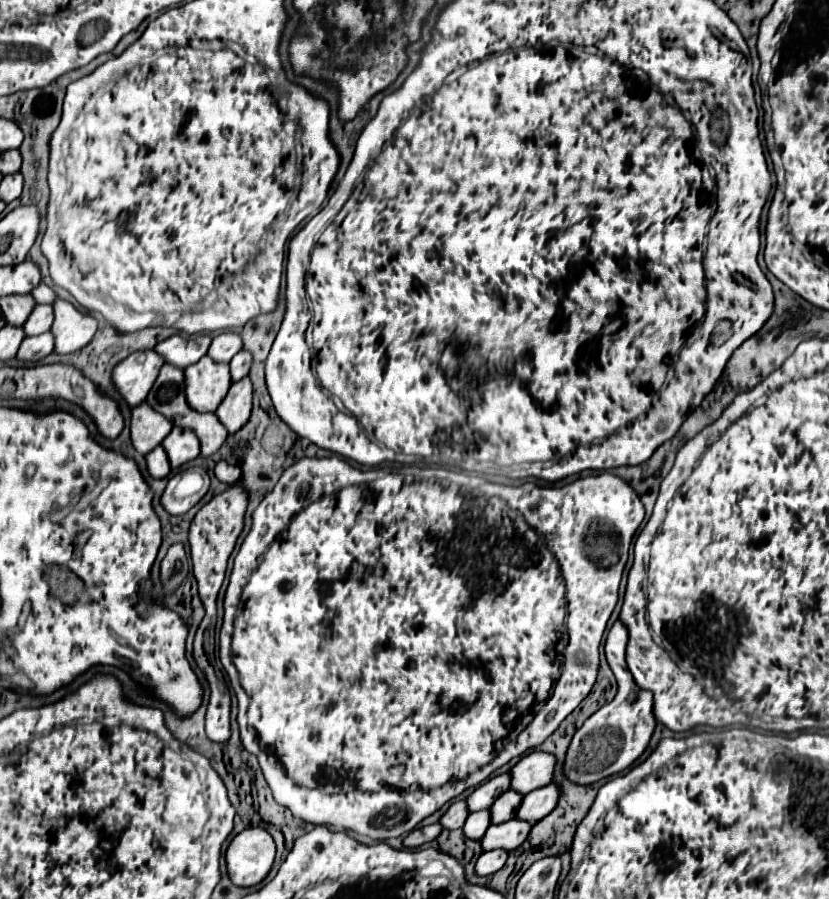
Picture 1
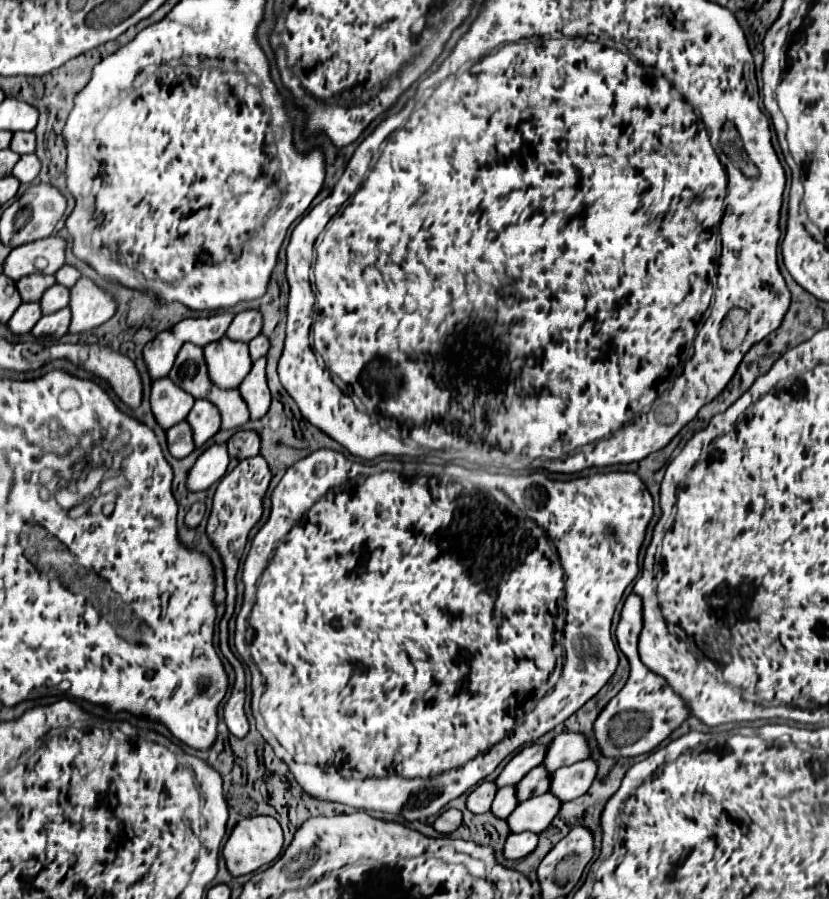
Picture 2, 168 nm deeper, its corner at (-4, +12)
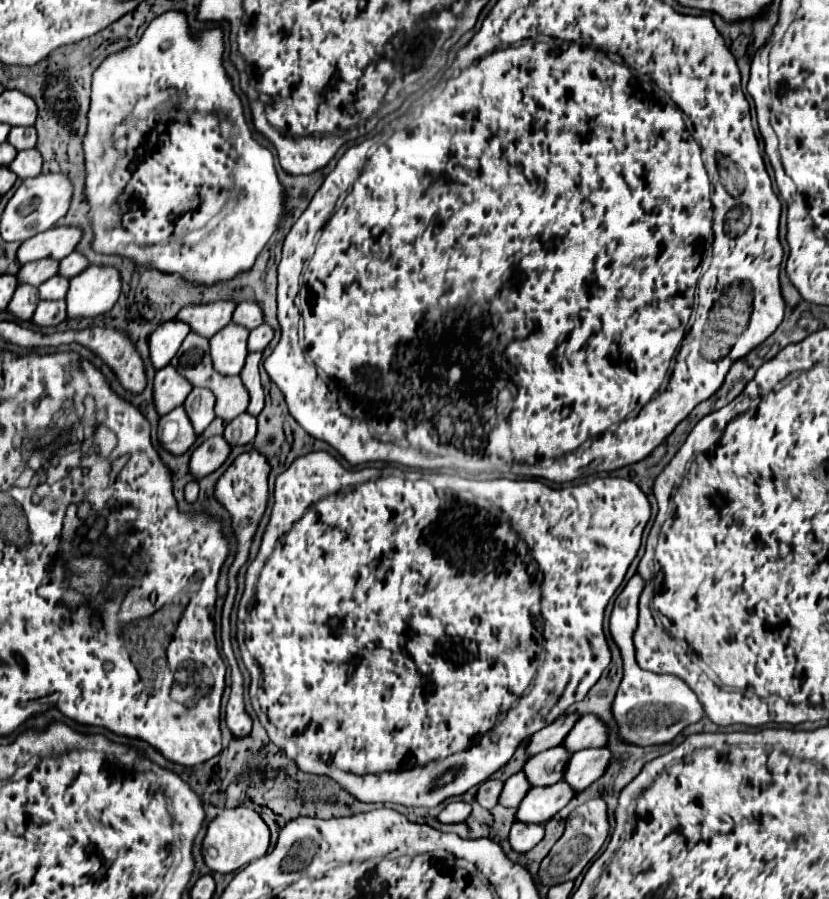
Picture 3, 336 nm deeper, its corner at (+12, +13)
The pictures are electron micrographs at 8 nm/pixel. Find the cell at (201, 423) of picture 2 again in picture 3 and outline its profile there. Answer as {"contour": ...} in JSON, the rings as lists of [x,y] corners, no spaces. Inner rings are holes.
{"contour":[[[194,388],[192,394],[186,398],[184,408],[188,410],[196,434],[202,434],[206,426],[216,418],[214,406],[216,406],[216,396],[208,388]]]}

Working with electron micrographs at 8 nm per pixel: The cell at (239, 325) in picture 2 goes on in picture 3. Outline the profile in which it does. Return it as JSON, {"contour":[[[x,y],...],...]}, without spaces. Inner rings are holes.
{"contour":[[[240,302],[232,320],[248,330],[254,330],[256,326],[260,326],[264,322],[264,312],[256,302]]]}

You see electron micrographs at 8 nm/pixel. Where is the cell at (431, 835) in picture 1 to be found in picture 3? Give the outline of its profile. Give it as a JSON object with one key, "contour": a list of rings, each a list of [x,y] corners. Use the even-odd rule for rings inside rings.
{"contour":[[[450,802],[442,812],[440,812],[440,822],[448,824],[448,822],[462,822],[464,818],[468,818],[472,812],[472,804],[466,802]]]}

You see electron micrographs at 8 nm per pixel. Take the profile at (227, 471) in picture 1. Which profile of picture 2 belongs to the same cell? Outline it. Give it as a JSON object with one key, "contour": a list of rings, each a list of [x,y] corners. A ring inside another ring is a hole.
{"contour":[[[236,431],[228,441],[228,455],[230,459],[248,459],[258,455],[260,439],[254,431]]]}

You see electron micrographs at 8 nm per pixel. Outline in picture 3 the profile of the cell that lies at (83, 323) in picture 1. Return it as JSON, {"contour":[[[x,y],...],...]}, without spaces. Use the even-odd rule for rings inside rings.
{"contour":[[[90,266],[70,280],[66,294],[68,316],[98,316],[108,312],[122,288],[120,270],[114,266]]]}

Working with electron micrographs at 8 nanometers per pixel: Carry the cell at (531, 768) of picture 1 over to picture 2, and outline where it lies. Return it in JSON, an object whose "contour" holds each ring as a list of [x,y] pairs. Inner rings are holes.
{"contour":[[[560,733],[548,743],[548,751],[540,765],[552,773],[560,767],[588,759],[588,755],[590,755],[590,751],[588,751],[588,743],[586,743],[584,735]]]}

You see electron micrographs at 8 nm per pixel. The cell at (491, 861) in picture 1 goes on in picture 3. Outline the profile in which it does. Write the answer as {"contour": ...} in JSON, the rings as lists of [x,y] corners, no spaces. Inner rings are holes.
{"contour":[[[514,822],[510,830],[510,846],[516,852],[528,852],[544,838],[544,824],[526,824]]]}

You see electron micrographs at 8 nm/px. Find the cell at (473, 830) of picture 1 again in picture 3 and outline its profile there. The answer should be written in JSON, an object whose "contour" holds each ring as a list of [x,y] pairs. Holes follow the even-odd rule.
{"contour":[[[518,772],[514,776],[510,776],[504,784],[504,794],[500,796],[500,804],[506,808],[516,808],[520,806],[522,798],[528,794],[528,790],[532,788],[532,784],[528,782],[524,772]]]}

